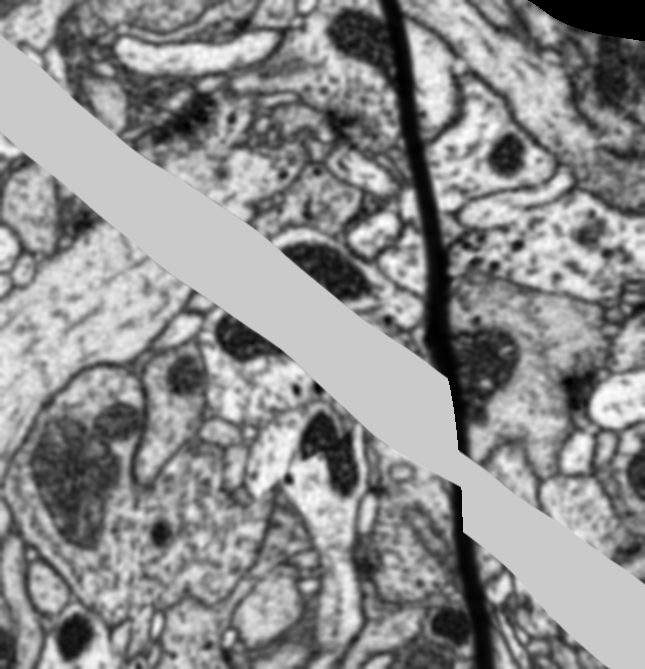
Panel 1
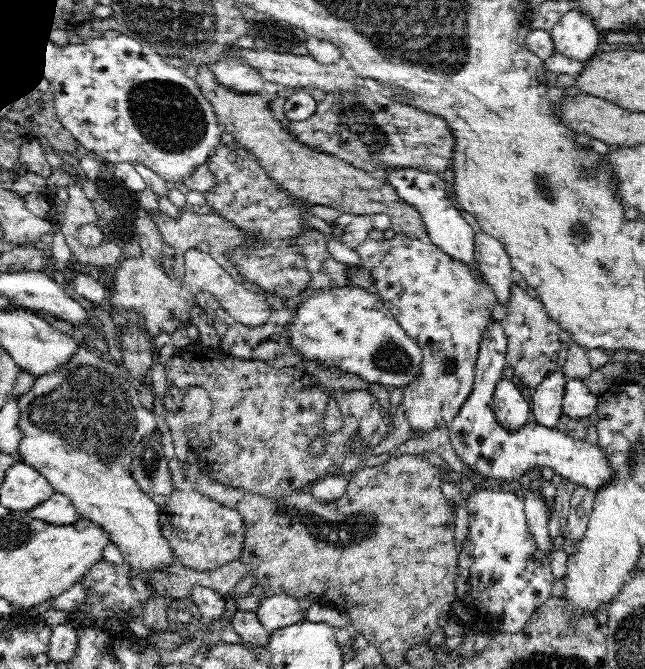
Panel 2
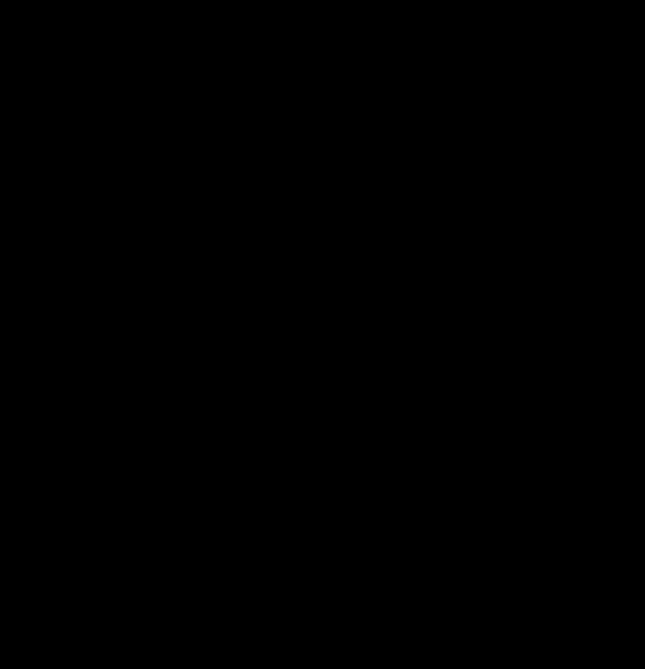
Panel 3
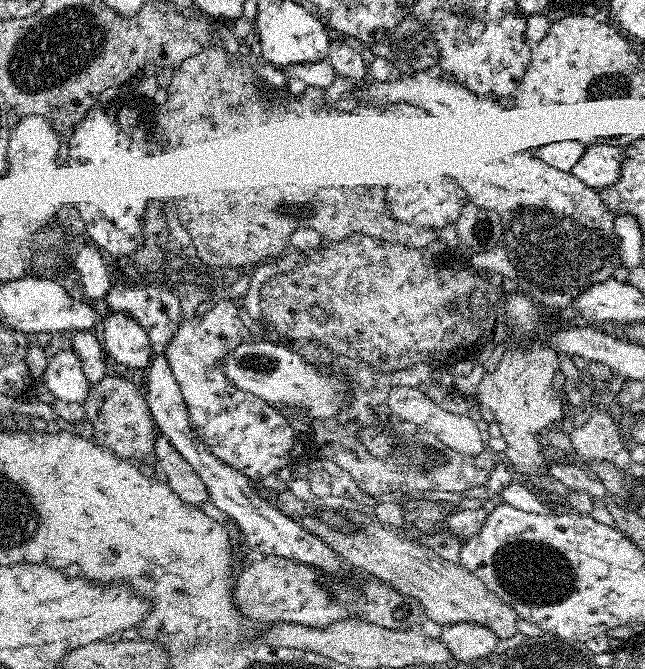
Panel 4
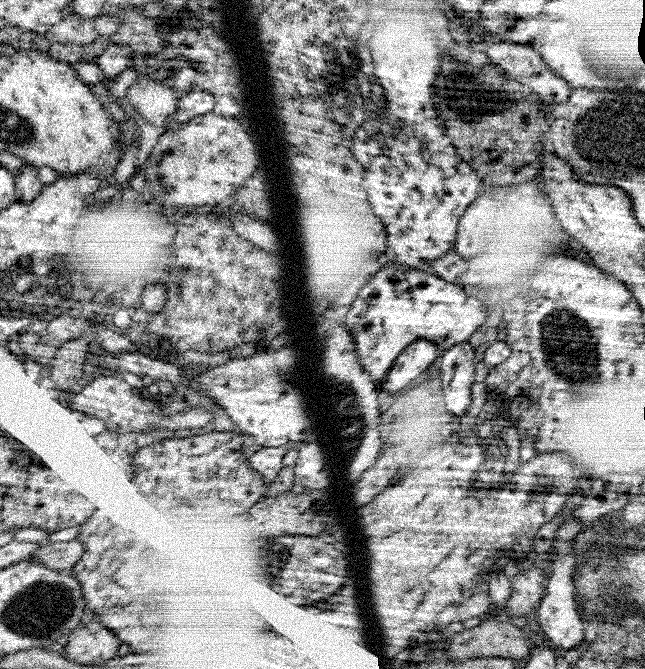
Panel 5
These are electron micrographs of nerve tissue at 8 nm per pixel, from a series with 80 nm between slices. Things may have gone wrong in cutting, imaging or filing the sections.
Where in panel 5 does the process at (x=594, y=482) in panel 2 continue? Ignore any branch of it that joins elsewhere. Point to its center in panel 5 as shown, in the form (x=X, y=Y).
(x=398, y=308)

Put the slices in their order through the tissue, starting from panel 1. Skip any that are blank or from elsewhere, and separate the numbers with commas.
1, 5, 2, 4

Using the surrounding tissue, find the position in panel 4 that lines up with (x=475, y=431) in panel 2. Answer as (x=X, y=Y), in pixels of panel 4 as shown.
(x=163, y=313)

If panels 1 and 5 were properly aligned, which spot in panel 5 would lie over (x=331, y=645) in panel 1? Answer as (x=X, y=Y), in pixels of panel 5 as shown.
(x=66, y=357)

